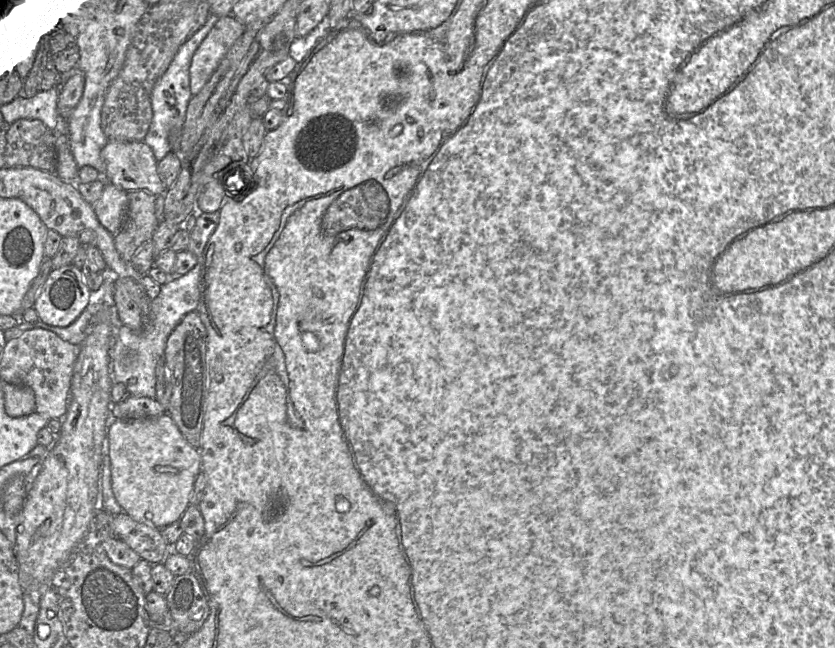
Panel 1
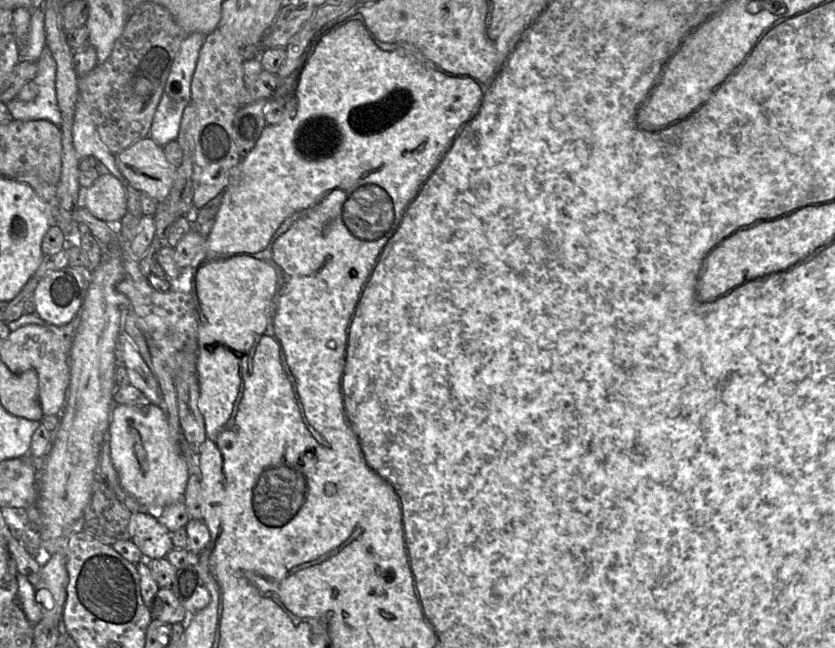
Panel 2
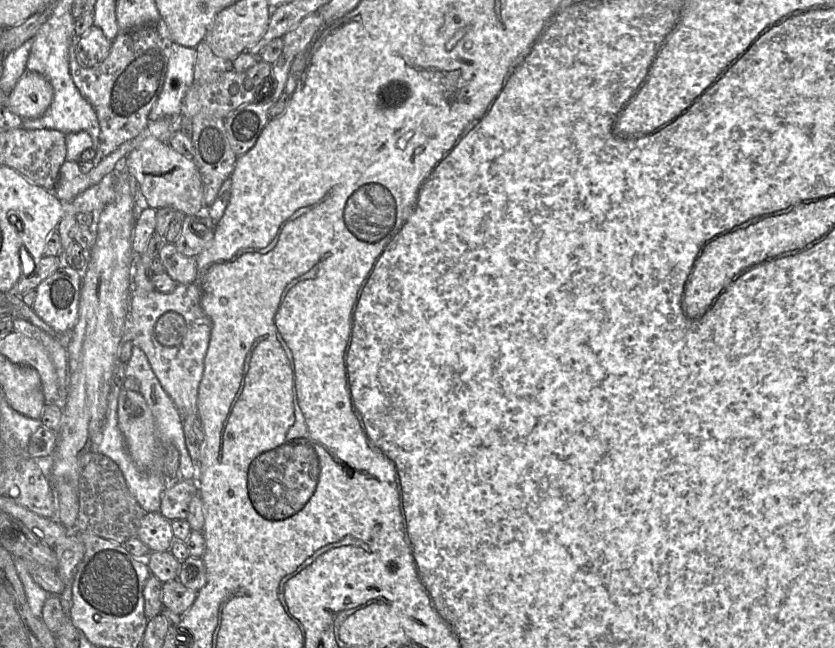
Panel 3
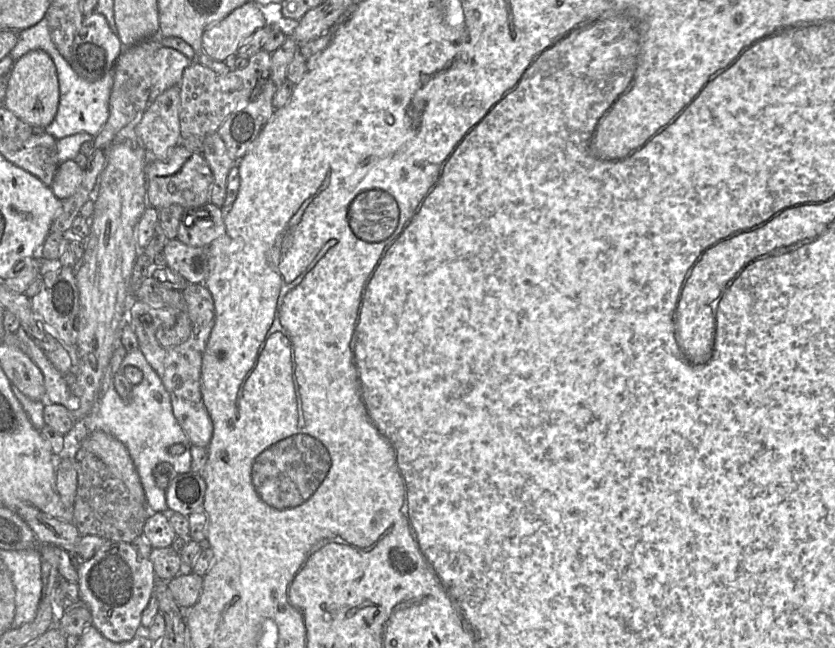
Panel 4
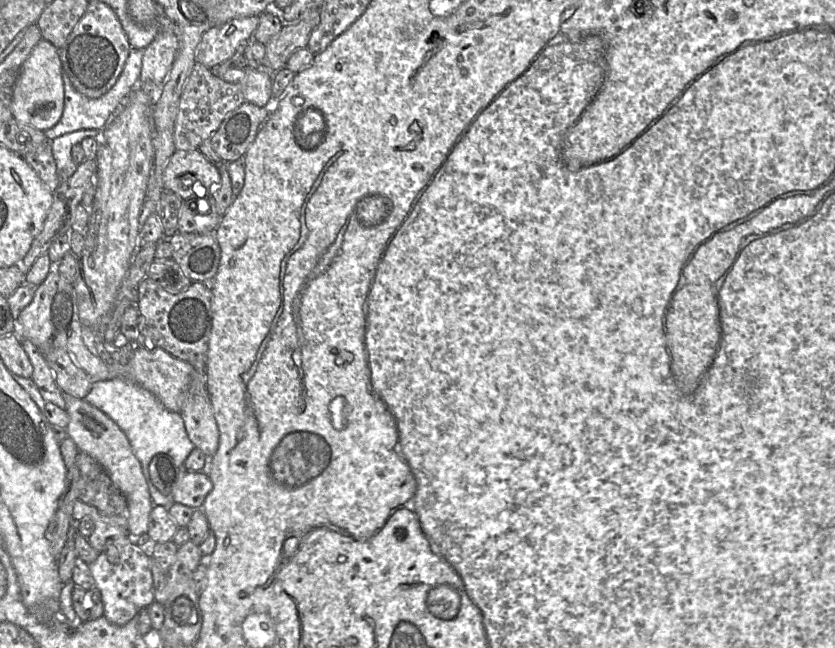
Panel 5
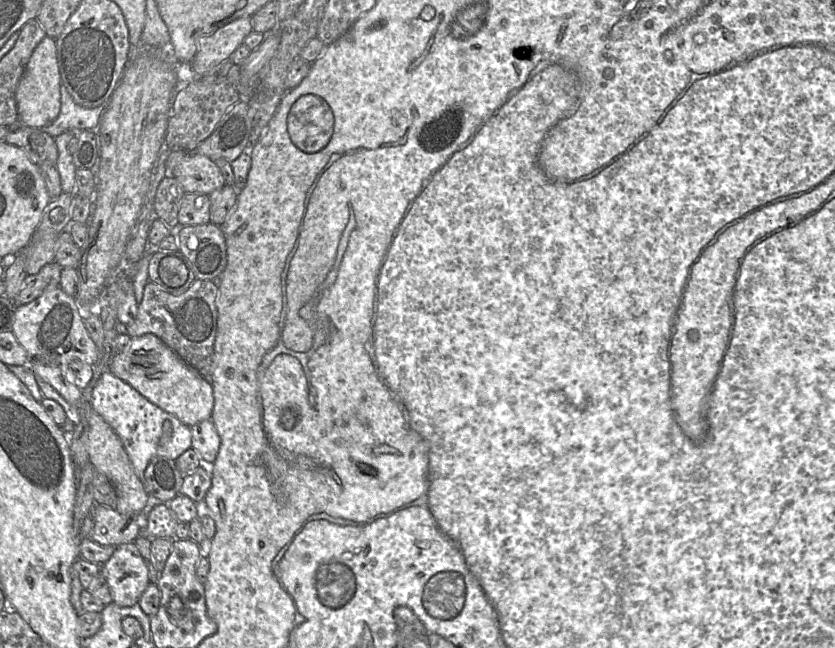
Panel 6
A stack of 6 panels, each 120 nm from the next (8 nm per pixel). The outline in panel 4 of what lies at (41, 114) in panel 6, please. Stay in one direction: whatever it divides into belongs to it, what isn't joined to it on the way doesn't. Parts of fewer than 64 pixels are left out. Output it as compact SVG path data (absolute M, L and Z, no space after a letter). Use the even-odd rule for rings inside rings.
M33 50L14 62L11 69L3 106L32 127L45 128L58 110L59 82L51 57L42 50Z

